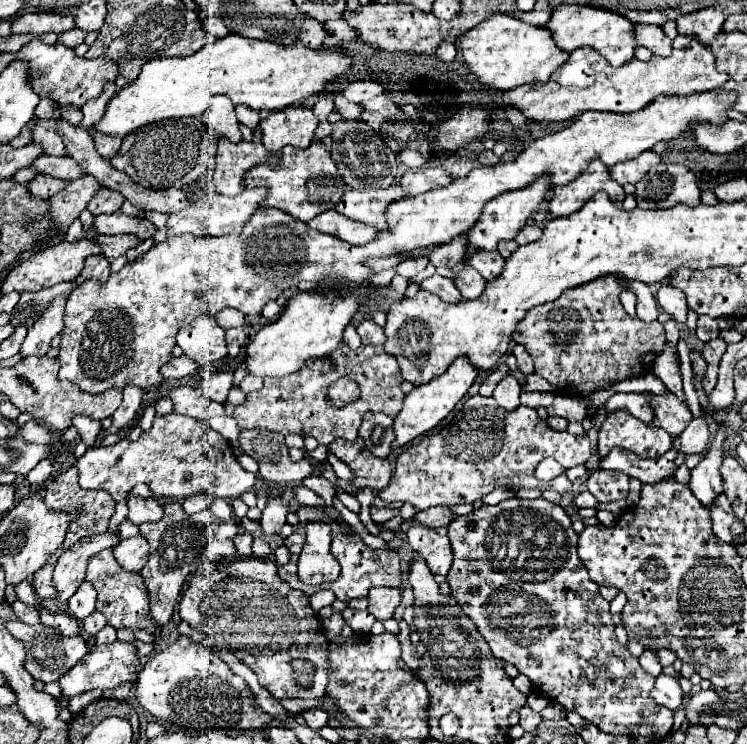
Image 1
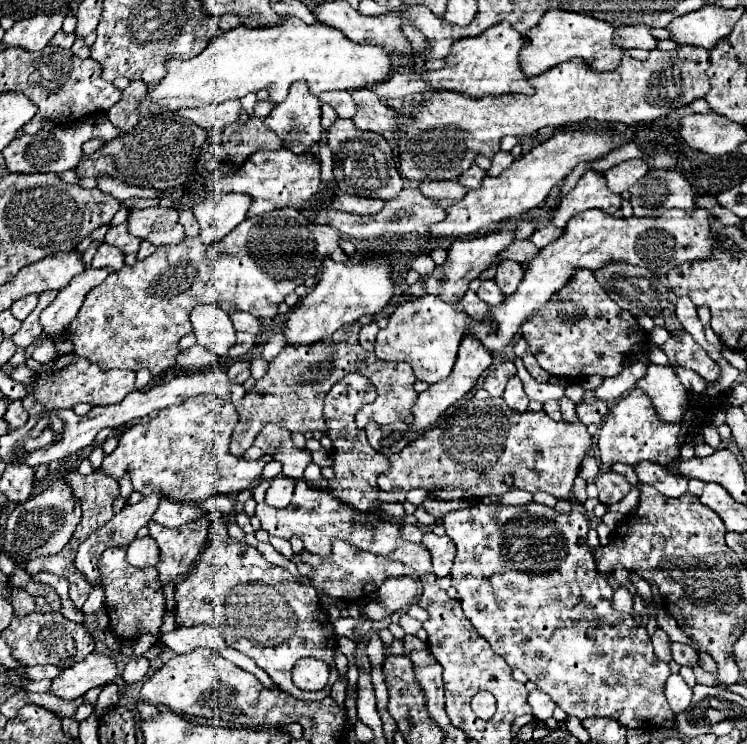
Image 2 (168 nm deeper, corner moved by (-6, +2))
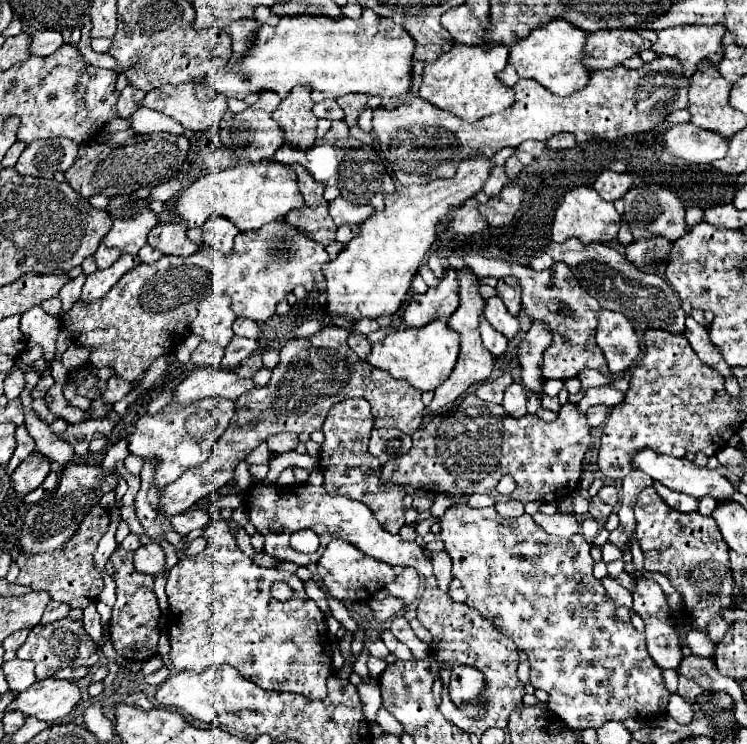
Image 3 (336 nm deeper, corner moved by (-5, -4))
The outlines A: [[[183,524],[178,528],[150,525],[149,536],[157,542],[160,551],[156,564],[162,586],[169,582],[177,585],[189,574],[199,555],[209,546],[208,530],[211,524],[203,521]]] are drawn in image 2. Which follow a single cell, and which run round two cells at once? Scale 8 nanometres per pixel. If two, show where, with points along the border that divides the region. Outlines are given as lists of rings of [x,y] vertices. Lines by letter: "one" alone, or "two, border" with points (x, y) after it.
A: one

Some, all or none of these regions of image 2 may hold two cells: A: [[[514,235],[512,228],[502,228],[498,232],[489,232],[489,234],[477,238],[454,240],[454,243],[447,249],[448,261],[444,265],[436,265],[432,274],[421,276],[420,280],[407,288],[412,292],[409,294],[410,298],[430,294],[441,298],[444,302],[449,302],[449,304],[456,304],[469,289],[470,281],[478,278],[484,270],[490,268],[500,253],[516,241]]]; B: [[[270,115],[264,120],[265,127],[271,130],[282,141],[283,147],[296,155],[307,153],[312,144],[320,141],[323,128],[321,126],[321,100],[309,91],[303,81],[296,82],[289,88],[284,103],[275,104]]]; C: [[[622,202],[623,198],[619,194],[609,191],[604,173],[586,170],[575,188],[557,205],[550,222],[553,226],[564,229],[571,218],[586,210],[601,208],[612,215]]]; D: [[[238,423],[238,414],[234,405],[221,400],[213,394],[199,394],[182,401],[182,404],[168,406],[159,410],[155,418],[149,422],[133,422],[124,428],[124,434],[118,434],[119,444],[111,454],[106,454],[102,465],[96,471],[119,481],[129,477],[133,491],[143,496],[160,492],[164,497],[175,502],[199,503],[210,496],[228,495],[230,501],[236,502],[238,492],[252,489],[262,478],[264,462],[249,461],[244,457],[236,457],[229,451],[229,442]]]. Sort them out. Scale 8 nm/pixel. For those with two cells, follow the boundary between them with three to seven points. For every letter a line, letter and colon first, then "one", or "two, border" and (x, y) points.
A: one
B: one
C: one
D: one

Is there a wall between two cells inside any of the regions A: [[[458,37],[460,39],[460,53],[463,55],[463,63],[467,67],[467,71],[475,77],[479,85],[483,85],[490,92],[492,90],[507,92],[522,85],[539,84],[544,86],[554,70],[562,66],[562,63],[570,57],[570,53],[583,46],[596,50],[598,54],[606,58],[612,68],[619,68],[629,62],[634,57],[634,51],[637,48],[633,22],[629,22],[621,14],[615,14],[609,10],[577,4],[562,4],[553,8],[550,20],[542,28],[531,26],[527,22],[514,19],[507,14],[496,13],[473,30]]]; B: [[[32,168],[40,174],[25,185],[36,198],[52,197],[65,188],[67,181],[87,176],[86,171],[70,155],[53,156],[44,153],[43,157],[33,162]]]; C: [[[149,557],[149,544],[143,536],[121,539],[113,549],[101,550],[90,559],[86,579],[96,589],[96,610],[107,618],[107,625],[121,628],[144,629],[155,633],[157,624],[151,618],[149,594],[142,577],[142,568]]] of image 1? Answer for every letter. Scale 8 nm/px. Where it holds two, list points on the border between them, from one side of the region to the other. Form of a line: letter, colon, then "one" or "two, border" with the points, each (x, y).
A: two, border (545, 26), (554, 44), (559, 49), (569, 53)
B: two, border (40, 174), (48, 173), (67, 180)
C: two, border (113, 549), (113, 556), (124, 568), (140, 573)

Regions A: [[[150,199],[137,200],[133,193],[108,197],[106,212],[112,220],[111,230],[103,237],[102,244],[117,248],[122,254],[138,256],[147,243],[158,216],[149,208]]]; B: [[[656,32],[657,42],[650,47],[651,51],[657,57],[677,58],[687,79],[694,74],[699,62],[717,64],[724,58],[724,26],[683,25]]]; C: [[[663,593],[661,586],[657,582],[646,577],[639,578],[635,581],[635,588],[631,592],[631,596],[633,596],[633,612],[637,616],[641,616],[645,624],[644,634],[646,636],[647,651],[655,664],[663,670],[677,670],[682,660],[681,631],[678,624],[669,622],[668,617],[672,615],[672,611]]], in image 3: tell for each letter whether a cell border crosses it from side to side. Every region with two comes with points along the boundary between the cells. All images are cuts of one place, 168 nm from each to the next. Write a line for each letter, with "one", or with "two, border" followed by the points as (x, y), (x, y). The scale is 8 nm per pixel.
A: one
B: one
C: one

